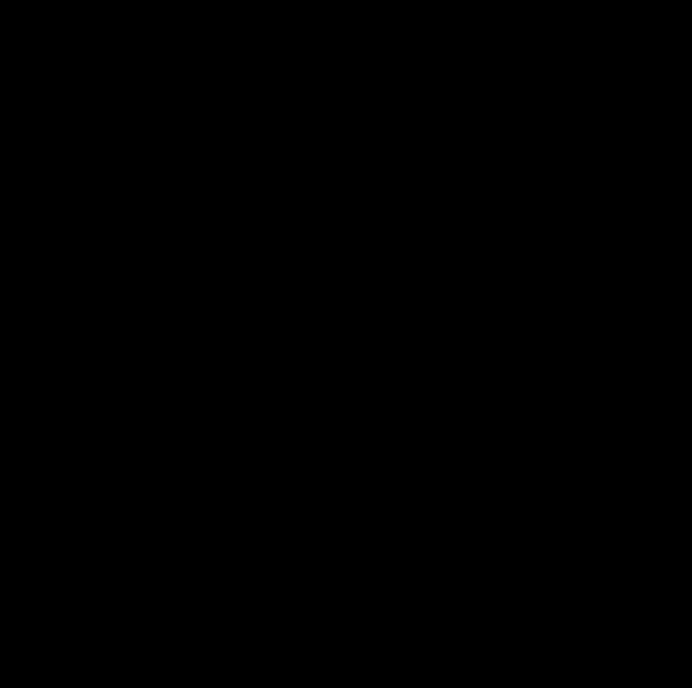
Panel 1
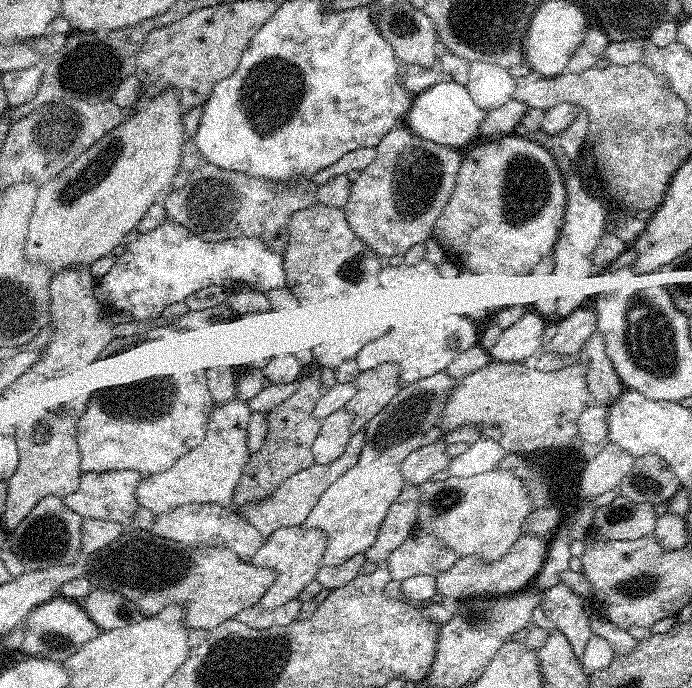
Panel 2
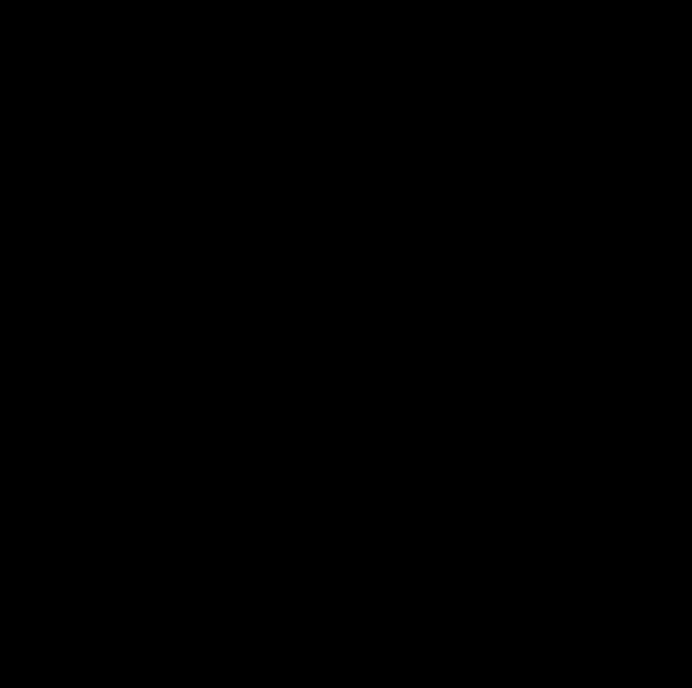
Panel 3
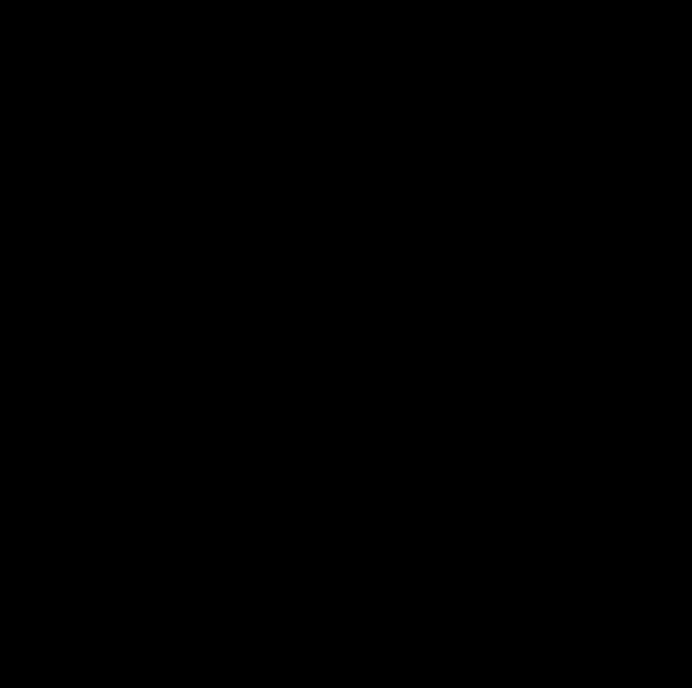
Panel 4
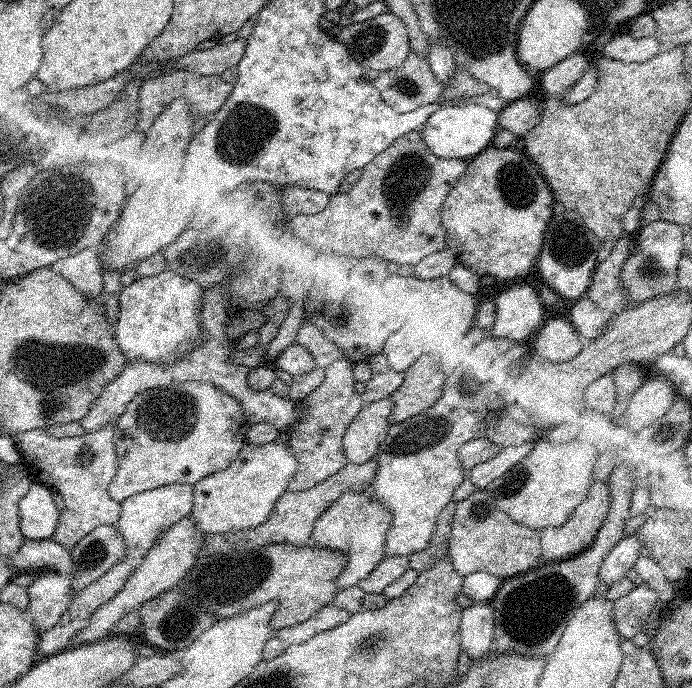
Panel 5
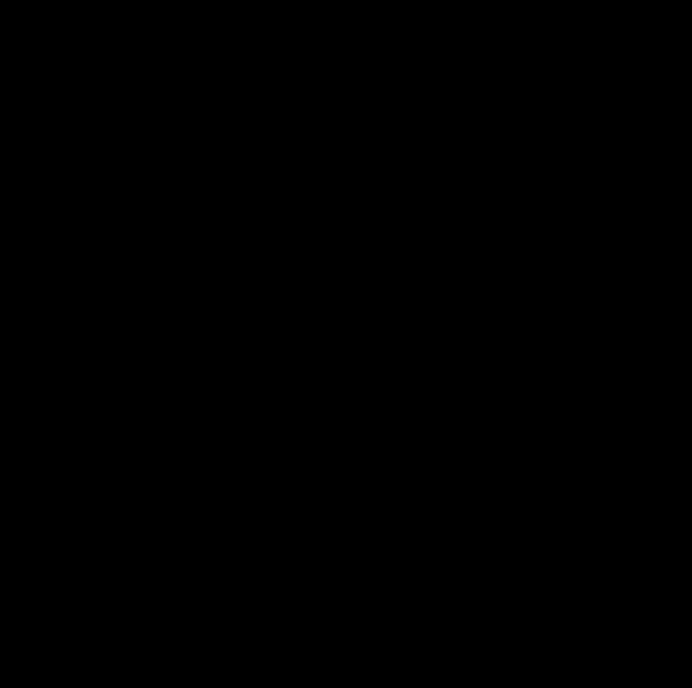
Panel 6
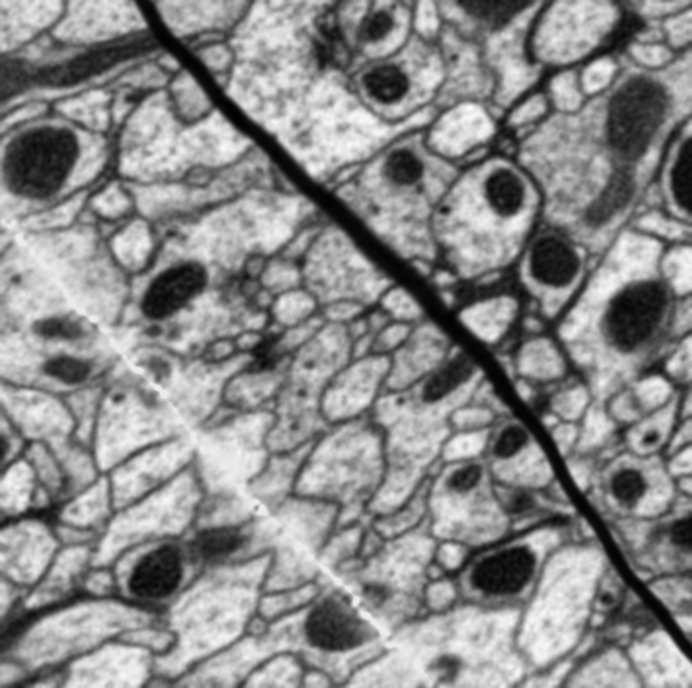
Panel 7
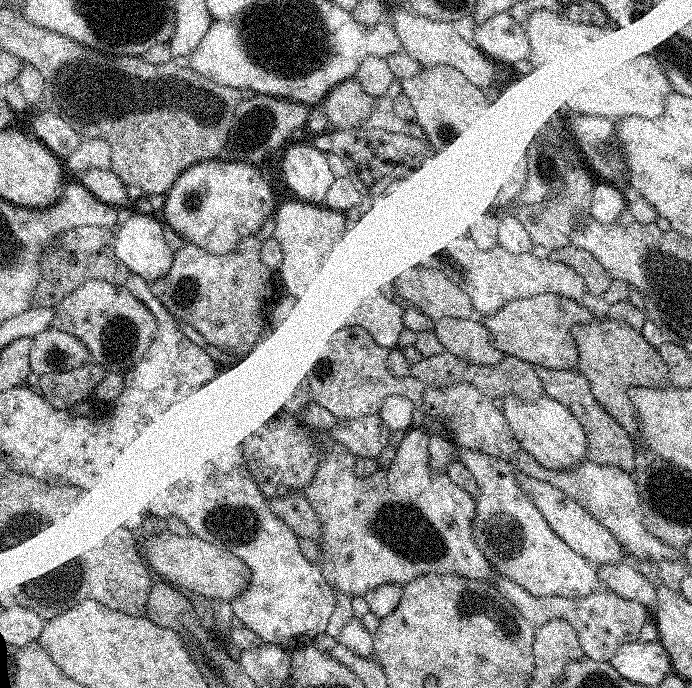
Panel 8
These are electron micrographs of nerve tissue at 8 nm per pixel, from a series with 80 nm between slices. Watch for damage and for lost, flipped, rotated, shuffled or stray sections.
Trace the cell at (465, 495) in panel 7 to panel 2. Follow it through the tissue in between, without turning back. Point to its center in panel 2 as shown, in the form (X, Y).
(422, 554)

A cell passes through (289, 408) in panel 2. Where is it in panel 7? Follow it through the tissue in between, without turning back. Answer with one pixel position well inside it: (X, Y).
(316, 362)

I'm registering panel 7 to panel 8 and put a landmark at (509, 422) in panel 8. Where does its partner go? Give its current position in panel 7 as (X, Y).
(253, 415)

